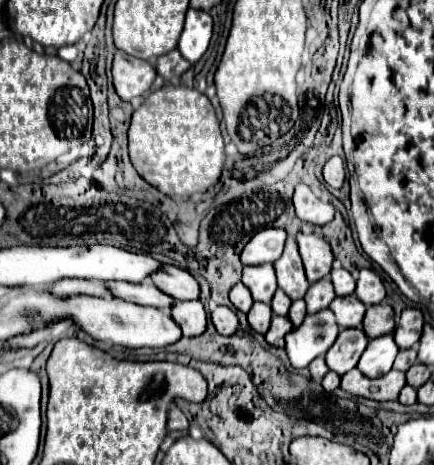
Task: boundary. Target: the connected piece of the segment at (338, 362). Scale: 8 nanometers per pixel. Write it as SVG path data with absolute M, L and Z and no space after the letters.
M359 327L341 331L335 345L329 349L329 353L325 357L329 369L333 369L339 375L345 375L347 371L351 371L357 365L361 353L365 351L367 343L369 343L369 339L363 333L363 329L359 329Z

